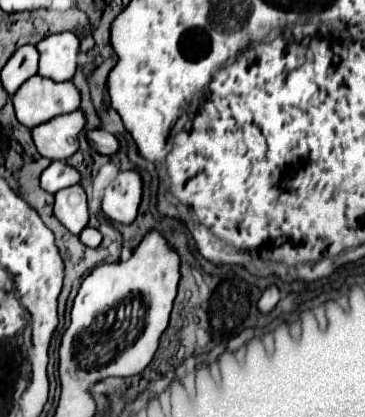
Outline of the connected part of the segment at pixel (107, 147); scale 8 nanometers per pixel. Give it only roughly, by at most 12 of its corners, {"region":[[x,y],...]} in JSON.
{"region":[[102,128],[88,132],[90,146],[100,154],[114,154],[118,140]]}

